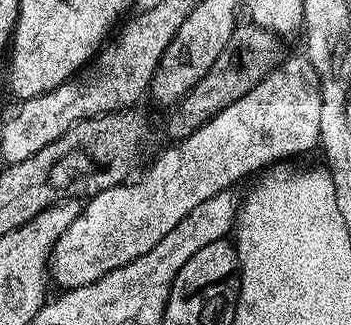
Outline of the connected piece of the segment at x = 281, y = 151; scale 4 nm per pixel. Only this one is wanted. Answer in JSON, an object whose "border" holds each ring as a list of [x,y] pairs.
{"border":[[[289,57],[263,81],[256,83],[256,87],[252,87],[248,95],[224,107],[224,111],[200,126],[195,133],[177,143],[167,144],[167,149],[155,159],[154,167],[147,171],[146,177],[93,194],[83,204],[80,215],[72,219],[72,227],[68,227],[68,231],[64,231],[64,235],[56,243],[50,256],[49,280],[53,284],[55,281],[59,285],[57,288],[62,291],[96,283],[104,275],[152,251],[152,247],[156,247],[156,243],[160,243],[160,239],[164,239],[164,235],[168,235],[172,227],[176,227],[190,211],[196,211],[196,207],[200,207],[200,203],[204,203],[206,199],[212,199],[220,191],[237,186],[237,181],[244,180],[249,173],[254,173],[273,161],[314,151],[320,133],[319,77],[305,57]]]}

